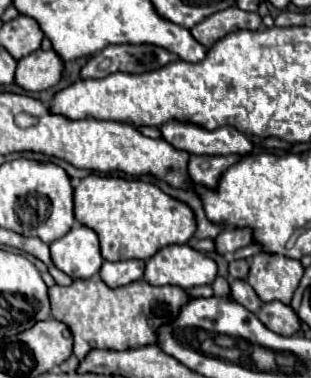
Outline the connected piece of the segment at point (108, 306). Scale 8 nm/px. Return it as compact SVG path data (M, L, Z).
M76 279L68 287L52 285L48 293L52 317L66 323L74 335L74 355L78 359L84 359L90 349L124 351L154 343L156 327L172 321L188 301L186 291L180 287L154 287L142 279L116 289L110 289L102 279Z

